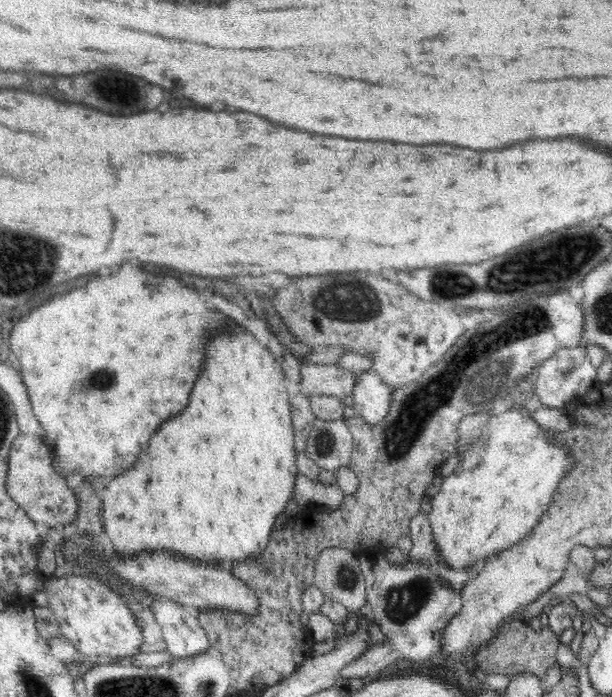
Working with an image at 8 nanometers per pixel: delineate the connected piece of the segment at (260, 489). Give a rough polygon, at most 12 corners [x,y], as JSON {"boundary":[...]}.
{"boundary":[[236,324],[104,488],[117,556],[229,567],[298,474],[284,376]]}

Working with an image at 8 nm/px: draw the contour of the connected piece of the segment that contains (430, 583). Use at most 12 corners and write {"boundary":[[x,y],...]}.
{"boundary":[[428,515],[403,565],[360,558],[386,640],[338,677],[442,658],[443,630],[479,567],[441,562]]}

